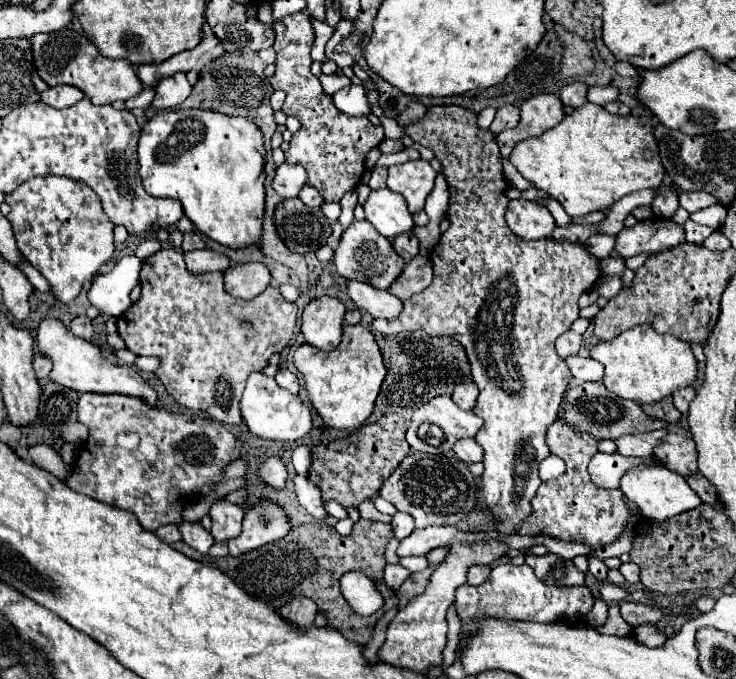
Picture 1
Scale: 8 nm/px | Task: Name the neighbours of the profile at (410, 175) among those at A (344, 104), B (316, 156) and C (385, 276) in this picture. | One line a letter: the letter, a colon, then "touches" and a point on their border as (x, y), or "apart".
A: apart
B: apart
C: apart

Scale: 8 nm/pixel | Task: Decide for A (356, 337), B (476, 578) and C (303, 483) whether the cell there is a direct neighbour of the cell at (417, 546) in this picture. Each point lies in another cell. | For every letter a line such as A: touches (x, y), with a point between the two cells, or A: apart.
A: apart
B: apart
C: apart

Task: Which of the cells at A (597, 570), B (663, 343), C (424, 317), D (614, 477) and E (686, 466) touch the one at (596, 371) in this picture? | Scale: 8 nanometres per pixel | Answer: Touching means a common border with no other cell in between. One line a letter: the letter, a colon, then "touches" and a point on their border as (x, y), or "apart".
A: apart
B: touches (600, 364)
C: touches (568, 369)
D: apart
E: apart

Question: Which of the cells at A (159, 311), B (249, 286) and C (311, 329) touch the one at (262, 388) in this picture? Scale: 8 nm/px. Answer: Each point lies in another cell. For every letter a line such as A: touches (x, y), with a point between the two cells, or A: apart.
A: touches (242, 393)
B: apart
C: apart

